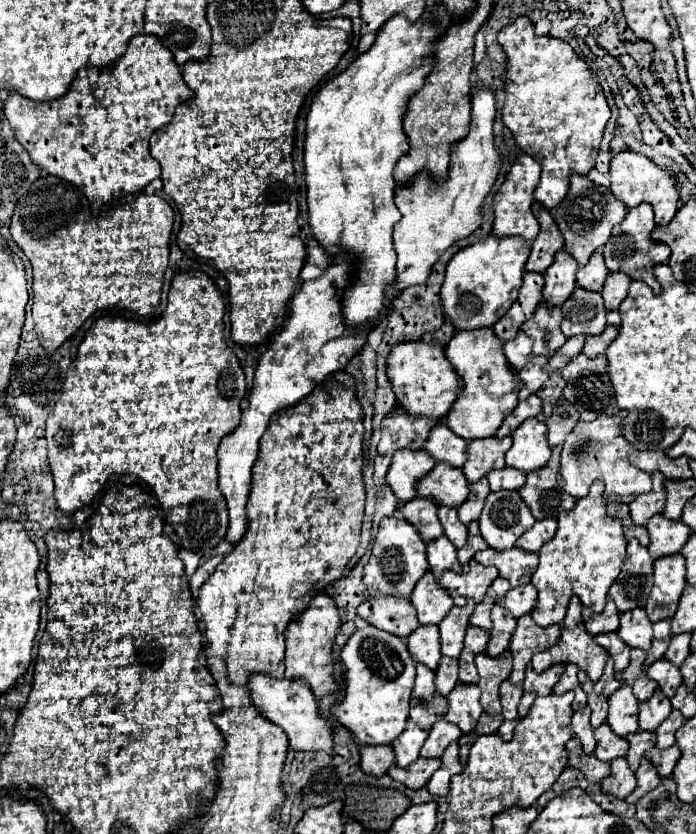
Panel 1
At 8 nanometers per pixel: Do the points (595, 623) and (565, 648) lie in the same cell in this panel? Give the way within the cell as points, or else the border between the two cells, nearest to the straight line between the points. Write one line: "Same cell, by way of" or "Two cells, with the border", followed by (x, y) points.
Two cells, with the border (584, 607), (582, 609), (582, 617), (585, 623), (585, 628), (587, 629), (587, 632), (594, 637)

